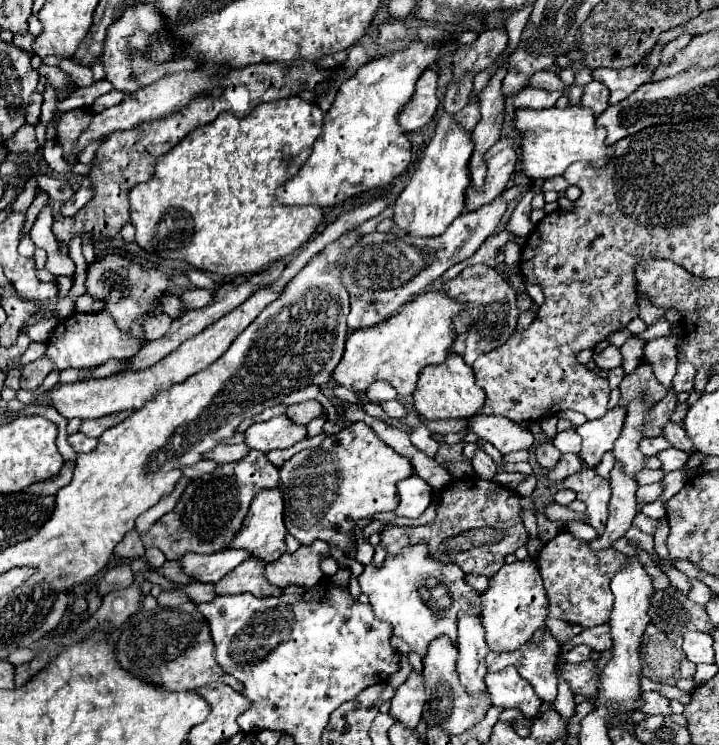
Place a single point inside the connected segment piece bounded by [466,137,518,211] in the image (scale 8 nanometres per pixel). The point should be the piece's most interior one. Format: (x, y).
(501, 159)

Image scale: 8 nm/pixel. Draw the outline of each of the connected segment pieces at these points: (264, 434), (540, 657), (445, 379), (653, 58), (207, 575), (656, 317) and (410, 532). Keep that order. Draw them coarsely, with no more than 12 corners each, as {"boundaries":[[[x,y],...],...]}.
{"boundaries":[[[272,417],[244,431],[250,449],[268,453],[292,447],[306,429],[286,419]],[[544,633],[540,643],[488,653],[488,671],[516,667],[536,695],[558,695],[556,655],[560,643]],[[456,353],[424,367],[414,405],[426,419],[472,417],[484,405]],[[658,43],[638,65],[592,71],[610,91],[610,105],[652,79],[660,65]],[[244,549],[186,553],[178,563],[200,583],[218,583],[250,555]],[[640,303],[640,319],[650,327],[666,317],[666,311]],[[476,475],[442,491],[426,527],[388,527],[398,553],[492,577],[526,541],[518,495]]]}

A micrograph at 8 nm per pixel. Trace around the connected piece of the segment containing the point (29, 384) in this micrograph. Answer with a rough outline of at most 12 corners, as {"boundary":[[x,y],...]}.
{"boundary":[[40,357],[22,367],[20,387],[34,391],[56,369],[54,361]]}

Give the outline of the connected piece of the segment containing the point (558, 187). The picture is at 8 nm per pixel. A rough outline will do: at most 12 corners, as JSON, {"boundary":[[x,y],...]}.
{"boundary":[[564,177],[546,179],[544,191],[566,191],[568,183]]}

